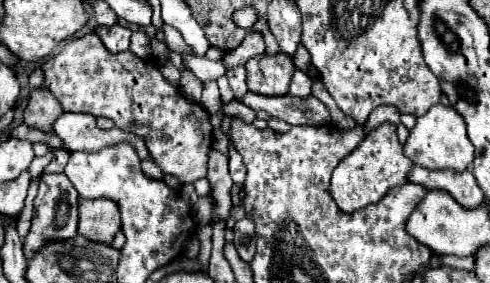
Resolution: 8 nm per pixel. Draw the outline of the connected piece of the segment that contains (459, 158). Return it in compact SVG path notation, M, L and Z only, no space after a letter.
M443 103L431 107L423 117L417 117L415 127L409 131L405 143L405 155L425 169L455 169L465 171L473 163L473 143L467 139L467 125L461 115Z

